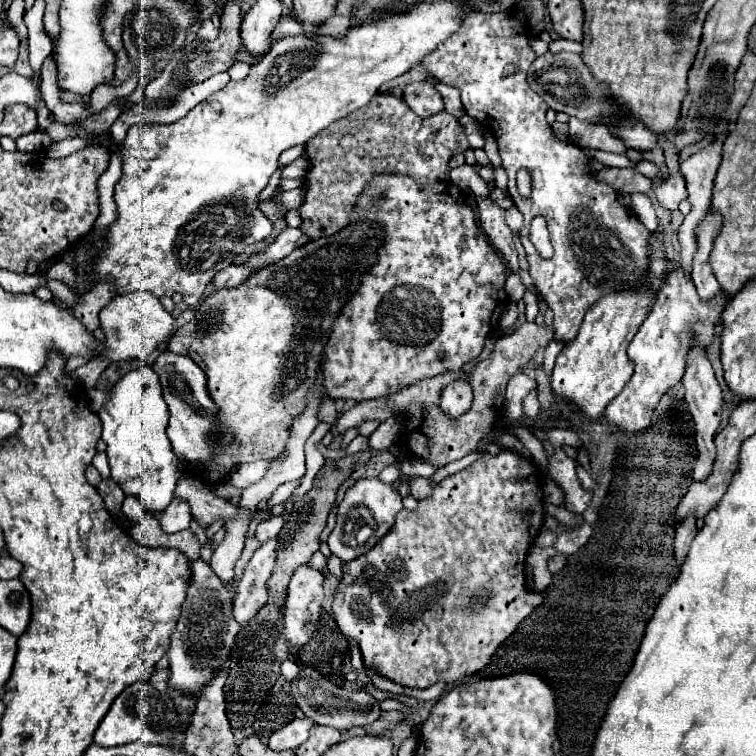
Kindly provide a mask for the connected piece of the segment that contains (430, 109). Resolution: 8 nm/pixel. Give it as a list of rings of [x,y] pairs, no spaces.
[[[420,81],[420,83],[406,85],[402,99],[422,119],[444,111],[444,101],[442,101],[440,93],[434,89],[434,85],[430,81]]]

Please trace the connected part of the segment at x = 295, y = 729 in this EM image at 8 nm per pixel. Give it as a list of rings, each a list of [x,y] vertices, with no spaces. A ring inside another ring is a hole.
[[[292,719],[278,731],[274,731],[268,739],[268,747],[274,751],[284,751],[284,749],[296,749],[308,739],[308,731],[312,729],[314,721],[312,719]]]

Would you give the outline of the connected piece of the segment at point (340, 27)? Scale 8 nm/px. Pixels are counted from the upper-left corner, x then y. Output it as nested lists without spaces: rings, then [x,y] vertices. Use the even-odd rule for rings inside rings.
[[[334,15],[326,25],[322,25],[320,33],[322,35],[330,35],[334,39],[340,39],[346,35],[346,31],[350,29],[350,19],[342,17],[342,15]]]

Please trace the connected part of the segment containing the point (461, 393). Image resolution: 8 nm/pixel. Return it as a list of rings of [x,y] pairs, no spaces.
[[[452,381],[442,393],[442,409],[450,417],[462,415],[472,405],[472,387],[466,381]]]

